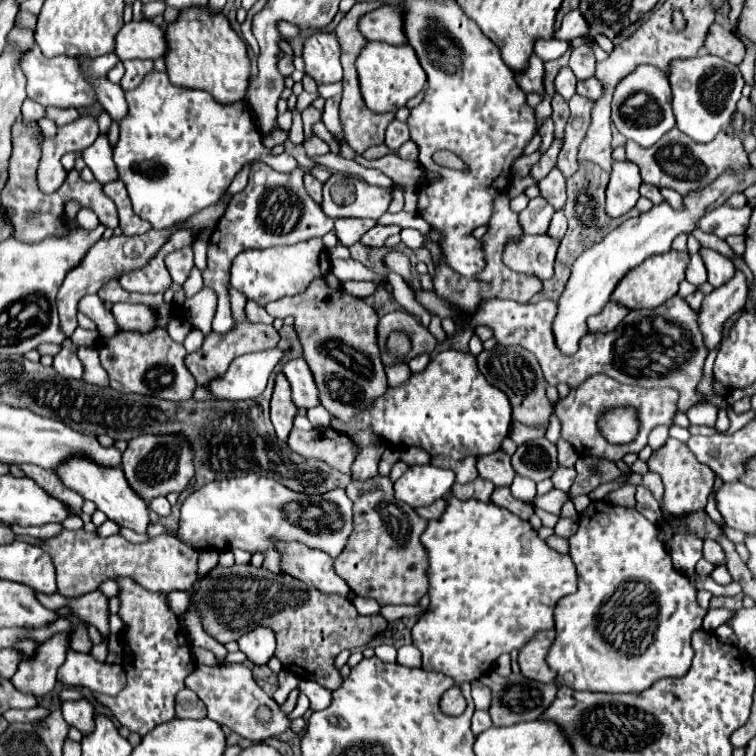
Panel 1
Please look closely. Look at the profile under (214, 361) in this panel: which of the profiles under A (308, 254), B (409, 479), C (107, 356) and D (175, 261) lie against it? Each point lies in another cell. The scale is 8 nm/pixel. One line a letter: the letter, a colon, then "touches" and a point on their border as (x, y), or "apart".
A: touches (239, 291)
B: apart
C: touches (190, 371)
D: apart

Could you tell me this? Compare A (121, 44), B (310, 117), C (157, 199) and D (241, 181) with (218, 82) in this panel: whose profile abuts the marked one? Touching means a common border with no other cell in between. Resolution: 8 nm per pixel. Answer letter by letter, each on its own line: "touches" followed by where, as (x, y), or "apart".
A: touches (164, 40)
B: apart
C: touches (200, 89)
D: apart

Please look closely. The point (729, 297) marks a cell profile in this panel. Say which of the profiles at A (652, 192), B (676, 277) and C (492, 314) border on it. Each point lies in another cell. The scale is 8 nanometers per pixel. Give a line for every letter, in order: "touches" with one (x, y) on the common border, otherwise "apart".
A: apart
B: apart
C: touches (701, 331)

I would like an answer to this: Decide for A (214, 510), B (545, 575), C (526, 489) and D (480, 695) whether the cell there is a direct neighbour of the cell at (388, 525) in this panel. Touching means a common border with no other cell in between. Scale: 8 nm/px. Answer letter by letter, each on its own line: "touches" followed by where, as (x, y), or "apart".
A: touches (352, 523)
B: touches (426, 555)
C: apart
D: apart

